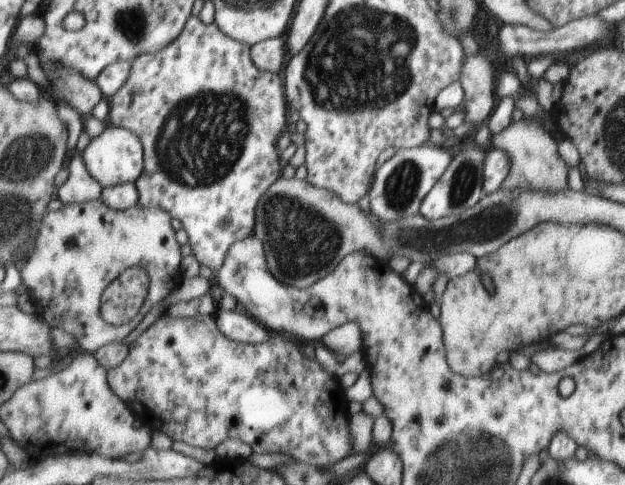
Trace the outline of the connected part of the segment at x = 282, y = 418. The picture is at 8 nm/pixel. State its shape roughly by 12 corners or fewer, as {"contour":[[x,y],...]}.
{"contour":[[164,314],[109,381],[143,429],[319,468],[345,391],[298,340]]}

